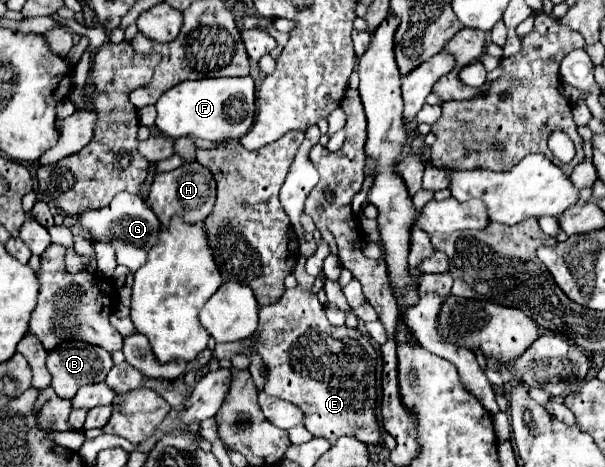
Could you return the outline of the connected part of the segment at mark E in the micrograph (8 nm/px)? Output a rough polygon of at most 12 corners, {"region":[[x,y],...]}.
{"region":[[296,288],[260,310],[264,392],[314,436],[380,440],[376,350]]}

